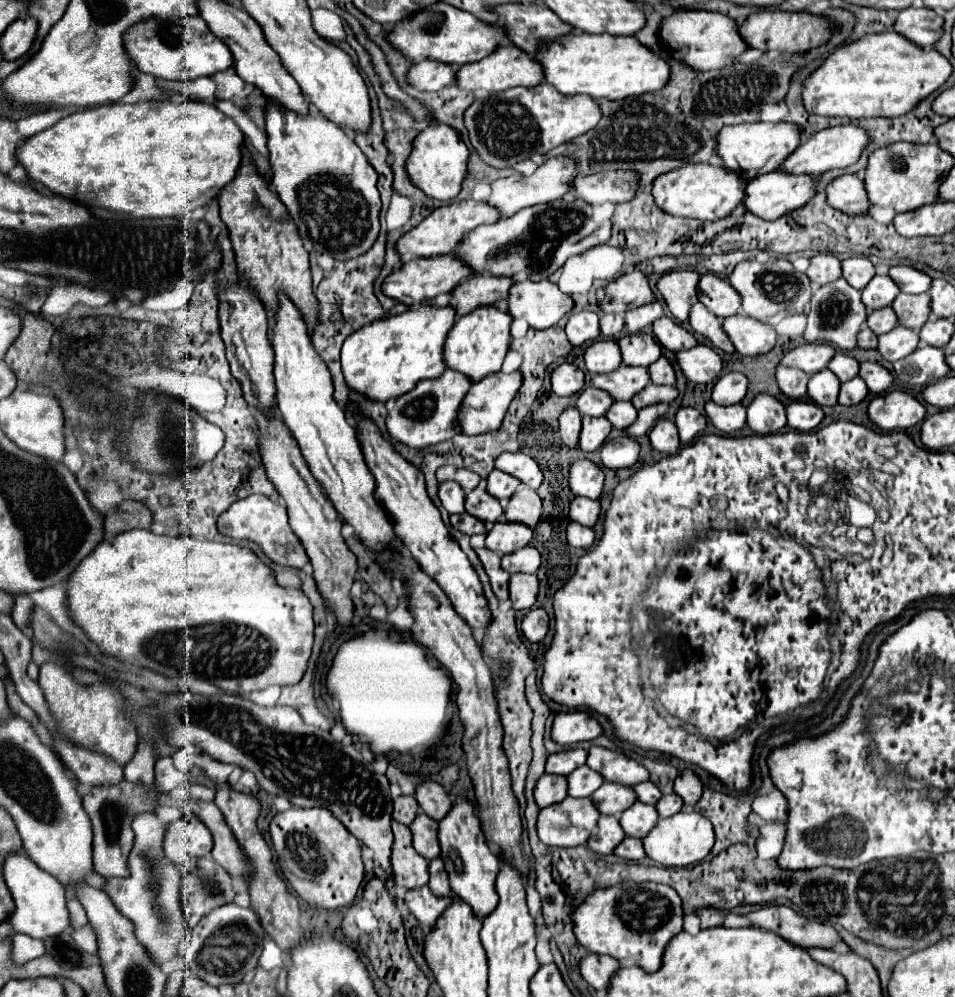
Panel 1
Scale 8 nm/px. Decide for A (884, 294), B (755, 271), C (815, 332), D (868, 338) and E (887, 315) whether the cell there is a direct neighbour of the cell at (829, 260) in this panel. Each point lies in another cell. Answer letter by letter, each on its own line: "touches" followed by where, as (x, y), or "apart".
A: apart
B: touches (809, 279)
C: touches (829, 282)
D: apart
E: apart

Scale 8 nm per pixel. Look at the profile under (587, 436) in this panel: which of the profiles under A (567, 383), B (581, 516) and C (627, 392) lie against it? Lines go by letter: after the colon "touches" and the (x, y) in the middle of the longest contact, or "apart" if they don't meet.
A: apart
B: apart
C: apart

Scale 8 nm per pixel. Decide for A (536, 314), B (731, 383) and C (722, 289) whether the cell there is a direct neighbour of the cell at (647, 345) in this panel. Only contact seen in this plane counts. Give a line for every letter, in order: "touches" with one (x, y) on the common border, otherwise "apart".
A: apart
B: apart
C: apart

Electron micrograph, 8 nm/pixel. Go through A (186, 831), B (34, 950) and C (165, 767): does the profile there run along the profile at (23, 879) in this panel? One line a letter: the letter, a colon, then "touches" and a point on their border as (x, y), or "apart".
A: apart
B: touches (29, 935)
C: apart

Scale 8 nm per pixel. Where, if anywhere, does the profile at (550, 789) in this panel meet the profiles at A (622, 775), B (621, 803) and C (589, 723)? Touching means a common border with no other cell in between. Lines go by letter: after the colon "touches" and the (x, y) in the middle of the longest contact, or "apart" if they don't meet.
A: apart
B: apart
C: apart

